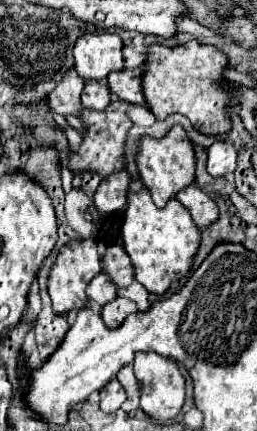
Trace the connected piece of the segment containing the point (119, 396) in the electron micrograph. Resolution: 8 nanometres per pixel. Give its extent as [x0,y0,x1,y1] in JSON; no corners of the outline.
[99,378,125,412]

